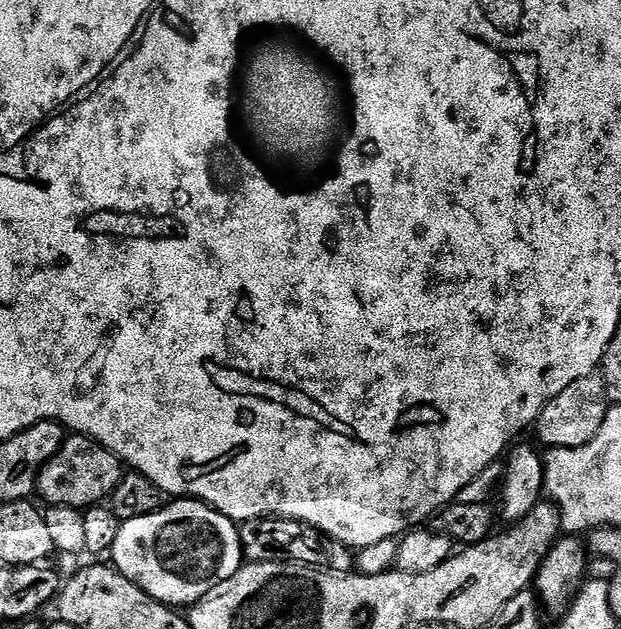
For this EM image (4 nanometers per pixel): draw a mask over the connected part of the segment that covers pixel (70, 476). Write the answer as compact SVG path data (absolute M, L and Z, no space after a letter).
M70 435L61 451L40 471L36 493L39 498L42 496L46 500L47 506L63 505L85 511L109 499L123 476L122 460L112 451L98 445L90 437Z

